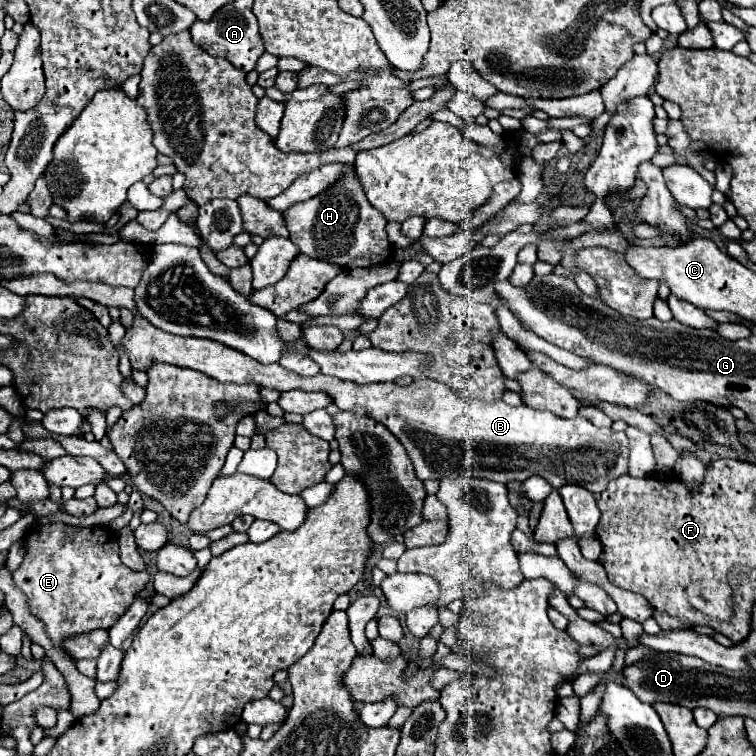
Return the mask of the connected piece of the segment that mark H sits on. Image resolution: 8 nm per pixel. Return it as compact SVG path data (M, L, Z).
M356 174L340 178L320 196L314 196L302 204L294 204L294 208L288 208L284 212L284 218L290 230L290 240L294 240L300 252L310 258L324 260L344 270L350 270L360 266L368 268L374 264L382 264L390 256L386 220L378 210L370 208Z

